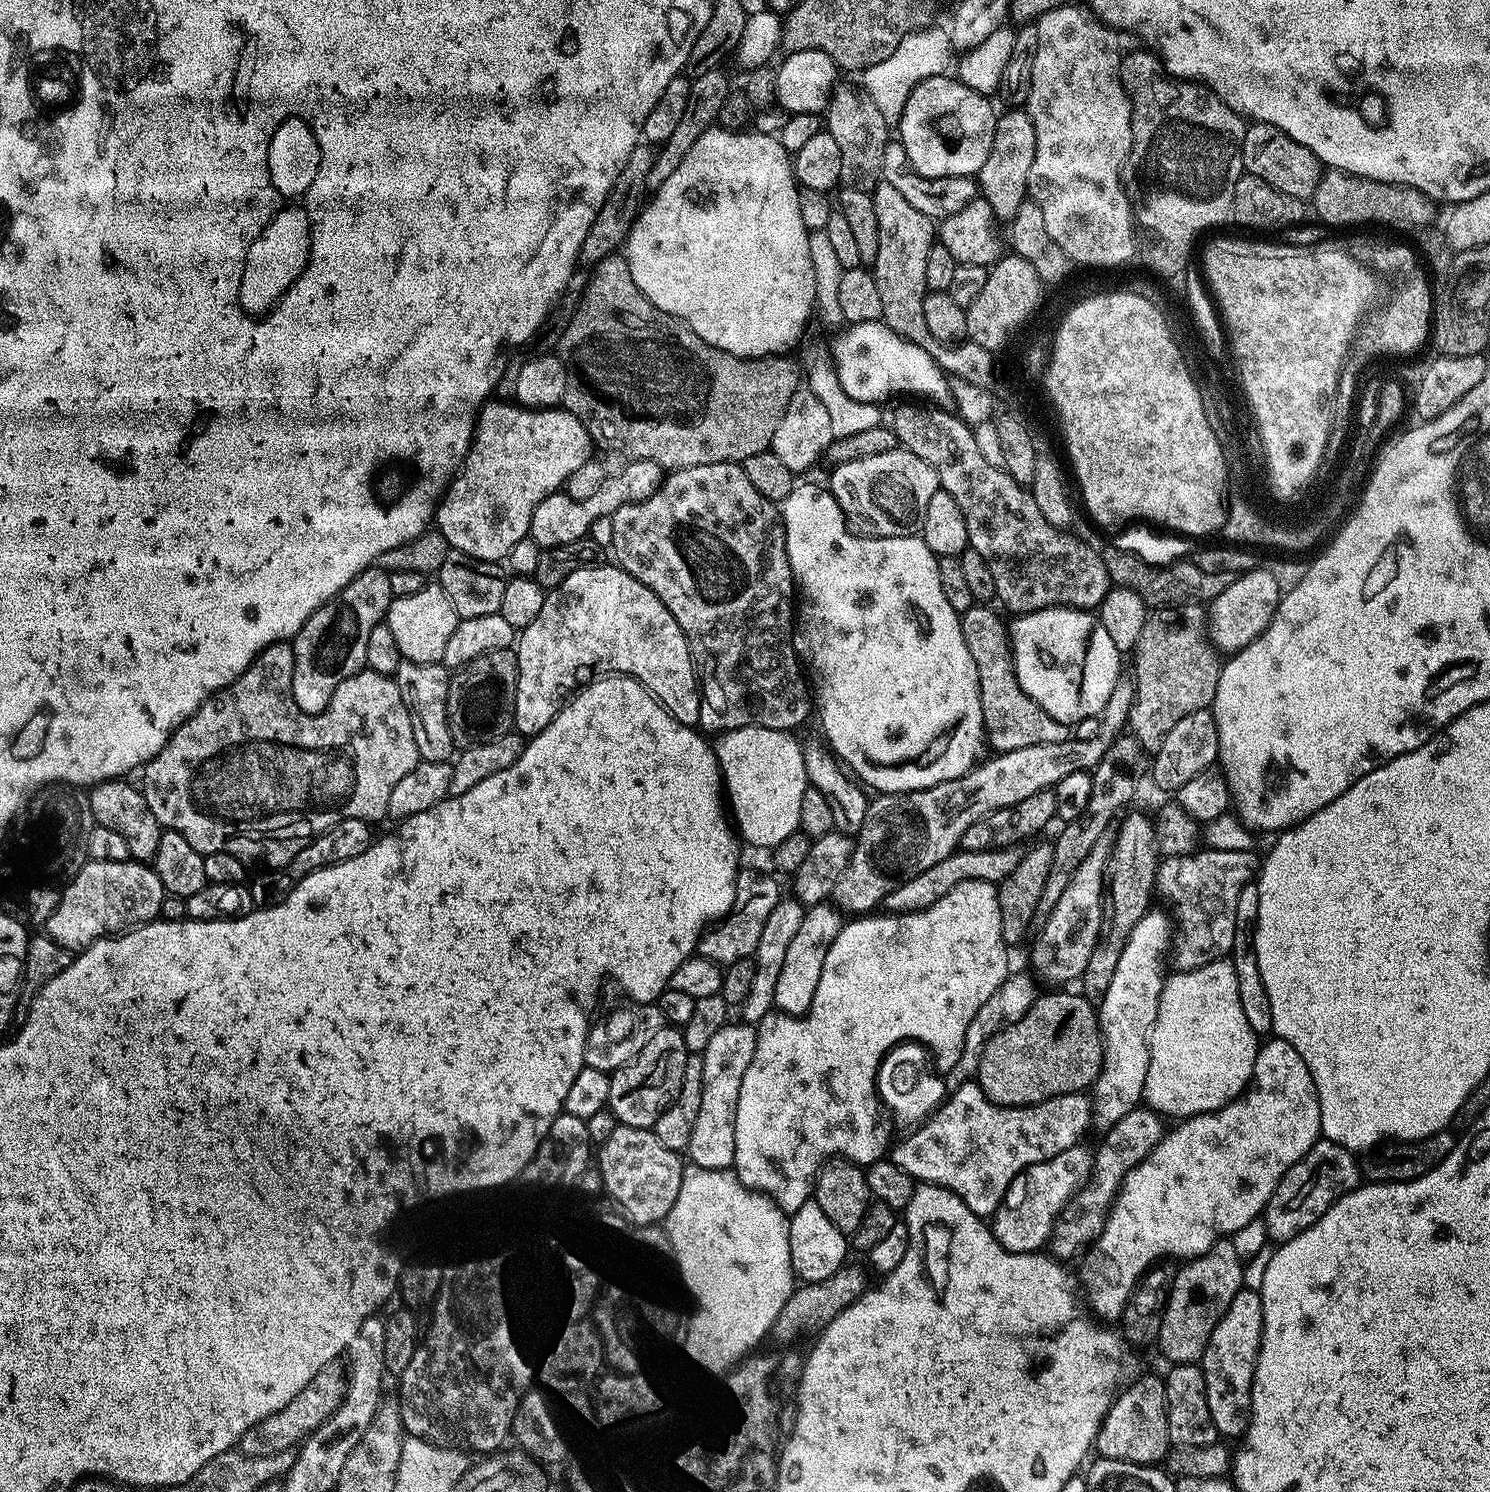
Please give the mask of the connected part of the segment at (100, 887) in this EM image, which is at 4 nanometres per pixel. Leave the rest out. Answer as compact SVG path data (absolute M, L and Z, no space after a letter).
M131 858L89 859L87 863L81 863L71 873L72 881L62 888L58 906L46 925L47 935L60 944L80 950L104 936L119 934L161 915L166 895L164 882L151 863Z

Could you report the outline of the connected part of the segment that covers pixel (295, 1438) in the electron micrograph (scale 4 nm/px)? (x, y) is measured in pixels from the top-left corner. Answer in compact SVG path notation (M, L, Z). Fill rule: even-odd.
M333 1362L322 1366L322 1370L318 1370L318 1374L310 1378L308 1385L295 1398L290 1398L290 1402L282 1406L282 1410L278 1410L278 1414L262 1418L262 1422L250 1426L250 1430L242 1434L238 1445L239 1453L250 1458L266 1458L287 1448L295 1449L315 1428L322 1426L322 1422L330 1418L330 1414L340 1404L345 1383L346 1368L343 1363Z

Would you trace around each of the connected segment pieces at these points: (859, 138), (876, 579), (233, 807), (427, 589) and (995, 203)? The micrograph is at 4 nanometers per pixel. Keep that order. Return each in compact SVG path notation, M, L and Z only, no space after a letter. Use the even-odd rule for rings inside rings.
M837 83L826 109L826 130L838 142L838 151L842 154L842 174L840 184L846 188L875 192L884 174L884 155L890 143L888 136L890 122L882 116L874 99L863 87Z
M797 483L782 503L782 515L786 534L786 554L790 562L794 588L798 593L798 603L794 608L792 645L814 689L814 704L818 712L820 708L820 728L828 739L827 747L869 789L877 788L875 791L880 794L917 792L923 788L933 788L942 782L950 782L976 767L981 759L980 751L985 751L986 748L982 698L978 694L978 666L974 666L974 658L970 658L970 650L966 650L966 640L962 638L961 613L956 612L954 606L950 606L946 594L942 591L942 581L938 579L938 558L932 553L930 546L926 546L923 535L882 538L857 534L849 528L844 512L831 491L820 484Z
M291 643L271 644L256 655L252 665L238 679L230 682L230 686L218 690L209 700L202 702L202 706L198 706L191 718L172 731L172 737L168 739L166 746L162 746L160 753L143 765L142 773L144 772L145 778L148 779L148 788L143 789L143 794L154 818L158 818L158 822L165 829L182 833L186 842L194 846L194 850L205 854L225 851L235 856L243 856L248 862L257 860L260 864L269 864L272 870L276 870L279 864L280 867L288 865L315 836L321 836L323 832L346 818L358 818L369 822L385 819L388 816L394 786L398 786L402 778L410 774L410 770L421 764L419 744L415 738L416 724L412 721L406 702L402 700L402 690L398 688L392 676L365 670L346 678L346 682L338 682L338 690L335 696L330 698L330 706L313 716L306 714L300 709L298 702L294 702L293 682L294 650Z
M428 582L422 590L418 590L418 594L395 597L388 608L386 623L398 641L398 650L403 659L419 664L439 664L444 659L458 617L454 602L450 602L446 590L442 590L439 583Z
M1016 106L1011 110L1001 111L994 126L994 142L990 146L990 154L986 154L986 162L982 162L978 173L978 190L982 199L990 202L997 219L1008 220L1022 206L1028 196L1028 179L1030 166L1034 162L1036 139L1034 138L1034 122L1023 107Z

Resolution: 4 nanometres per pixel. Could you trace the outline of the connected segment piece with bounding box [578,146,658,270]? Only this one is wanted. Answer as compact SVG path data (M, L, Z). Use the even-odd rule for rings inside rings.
M637 146L634 150L630 150L630 158L626 166L622 166L602 210L598 210L598 218L594 218L594 226L590 226L590 231L586 234L586 240L582 244L578 258L582 268L586 267L586 270L594 268L598 262L602 262L602 258L613 255L619 249L616 248L619 244L621 247L627 241L628 231L639 216L642 201L645 199L644 192L646 193L648 188L650 166L657 163L657 160L658 152L655 147Z

